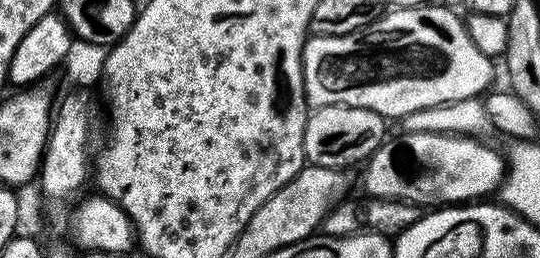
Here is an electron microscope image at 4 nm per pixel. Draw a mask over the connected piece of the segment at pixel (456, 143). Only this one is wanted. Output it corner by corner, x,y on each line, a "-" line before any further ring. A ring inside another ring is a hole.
417,131
421,133
405,133
402,137
397,137
394,139
386,140
384,145
380,145
373,152
372,157
369,158
367,164
364,166
365,169
365,189
366,194
369,197
382,197
383,199
391,199
392,201
410,201
411,203
415,203
416,205
420,205
422,207
449,207
454,203
469,203
474,199
485,199
485,196
488,193
496,194
498,192
499,186
502,181
505,180
507,176
507,161
504,156
501,157
496,153
495,150
492,149
489,145
484,145
483,142
477,141
476,136
473,135
454,135
452,132
447,133
435,133
432,131

